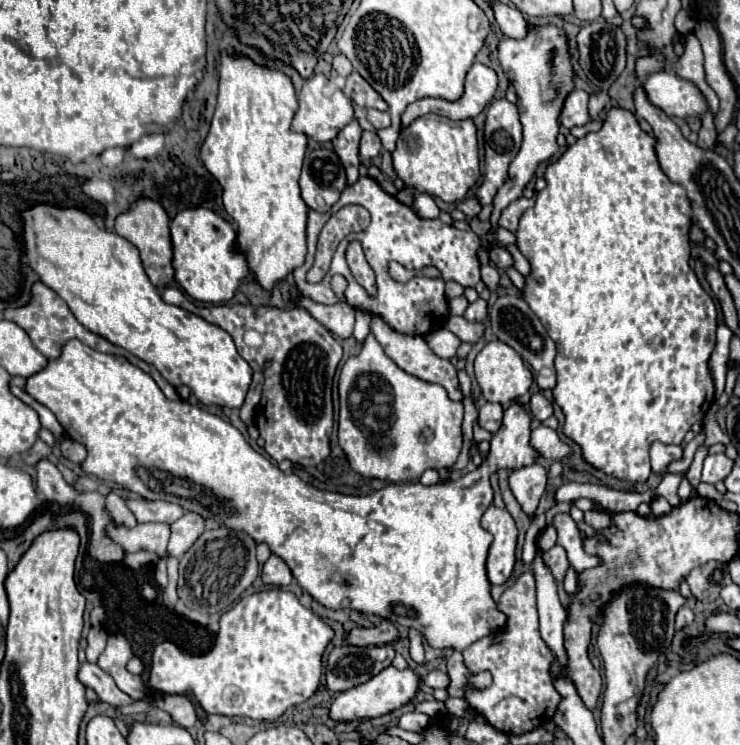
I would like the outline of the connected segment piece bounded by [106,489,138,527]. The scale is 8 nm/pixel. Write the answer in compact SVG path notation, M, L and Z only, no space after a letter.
M122 489L110 491L106 499L108 499L108 501L106 501L106 503L108 503L108 511L112 513L112 517L114 517L116 521L124 523L126 527L138 525L138 521L134 519L134 515L130 513L130 509L128 509L126 503L124 503L124 491L122 491Z

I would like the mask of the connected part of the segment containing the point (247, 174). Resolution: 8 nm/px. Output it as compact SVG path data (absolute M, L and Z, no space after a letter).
M222 53L220 91L216 113L210 123L210 133L200 149L206 169L222 187L222 203L226 213L236 221L236 245L248 257L248 267L256 283L272 293L274 285L286 281L292 269L304 263L306 255L306 215L308 207L300 197L300 169L306 153L306 135L290 129L292 117L298 109L292 81L278 71L262 69L248 59L238 59Z

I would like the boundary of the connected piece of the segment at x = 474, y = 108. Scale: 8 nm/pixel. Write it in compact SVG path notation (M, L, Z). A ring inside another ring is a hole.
M474 63L466 75L466 83L464 83L464 93L460 99L456 101L444 101L440 97L424 97L420 101L414 101L412 105L408 105L408 109L402 113L402 129L408 127L414 119L426 115L426 113L436 113L436 115L444 115L452 121L460 121L460 119L470 119L476 117L494 97L498 85L498 77L496 73L482 65L482 63Z

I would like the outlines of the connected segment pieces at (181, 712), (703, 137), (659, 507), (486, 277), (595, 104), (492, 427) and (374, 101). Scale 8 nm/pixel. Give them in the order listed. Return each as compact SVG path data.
M162 695L158 699L158 705L168 711L184 729L190 729L196 723L196 709L186 695Z
M706 111L702 117L702 129L700 129L700 137L698 137L698 147L700 149L712 149L716 143L716 127L714 127L714 117L710 111Z
M654 495L652 501L650 501L650 509L652 509L654 515L664 515L664 513L668 513L672 509L672 505L662 495Z
M484 265L482 267L482 281L490 289L490 293L494 293L498 289L498 281L500 281L498 269L494 265Z
M600 93L590 97L590 115L592 115L592 119L596 119L606 109L608 101L610 101L610 97L608 95L600 95Z
M484 403L480 407L480 415L478 415L478 425L490 433L496 433L496 429L500 429L502 425L502 407L498 403Z
M352 71L348 77L346 77L346 85L344 85L344 93L346 97L350 97L356 105L360 107L374 107L374 109L380 109L380 111L388 111L388 103L368 85L366 79L360 77L360 73Z

